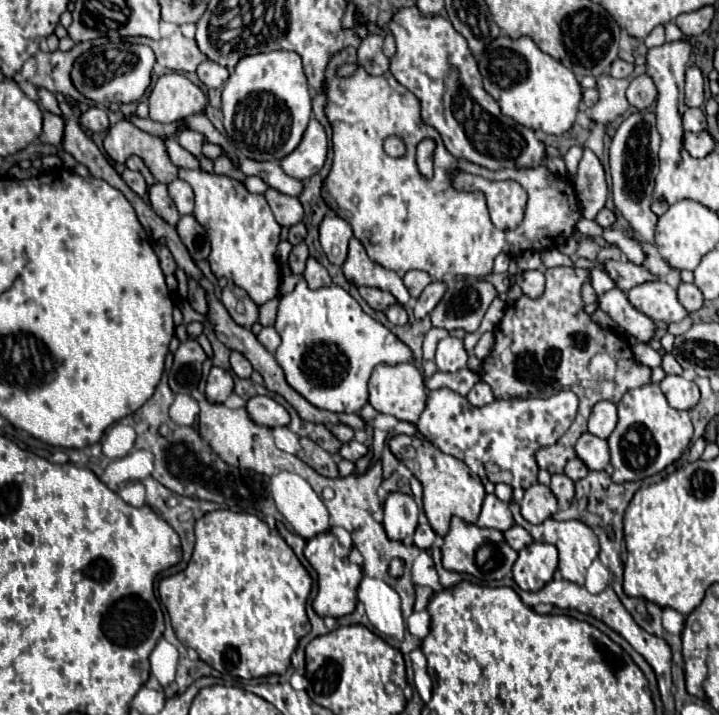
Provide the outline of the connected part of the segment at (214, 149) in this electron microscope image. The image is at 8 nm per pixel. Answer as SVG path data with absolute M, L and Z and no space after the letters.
M206 141L206 143L202 145L202 153L204 153L204 157L208 157L208 159L212 159L212 161L216 161L220 155L226 155L226 151L224 151L220 145L214 145L214 143L210 143L210 141Z

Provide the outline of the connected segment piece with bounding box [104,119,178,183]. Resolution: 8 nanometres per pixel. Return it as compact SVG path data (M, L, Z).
M126 119L110 127L104 139L104 149L116 163L124 163L130 155L142 157L150 173L160 183L172 183L178 177L178 167L170 161L164 139L140 131Z

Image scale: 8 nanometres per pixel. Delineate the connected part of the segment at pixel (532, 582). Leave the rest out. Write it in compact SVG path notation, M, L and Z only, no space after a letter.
M532 541L518 551L518 559L512 567L514 581L524 591L542 589L558 567L558 551L554 545Z

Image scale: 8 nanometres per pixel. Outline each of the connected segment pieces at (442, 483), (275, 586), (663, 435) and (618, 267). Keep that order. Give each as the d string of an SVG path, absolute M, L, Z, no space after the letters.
M394 435L390 439L390 451L396 457L400 457L400 449L406 445L412 445L416 449L416 457L404 463L424 487L424 511L426 511L426 517L430 519L430 527L438 535L446 535L450 527L450 519L454 515L458 515L466 523L476 523L480 515L480 507L486 497L480 477L470 473L466 463L462 463L460 459L454 459L452 455L438 451L438 447L434 447L430 441L422 441L420 437L410 437L410 435Z
M229 509L210 511L210 513L206 513L204 517L200 517L196 521L196 545L194 545L194 553L192 553L192 559L190 559L188 567L178 575L162 579L160 587L158 587L160 599L162 599L162 603L164 603L164 607L166 607L168 615L170 615L170 621L172 621L172 627L176 631L178 641L182 645L186 645L186 647L196 649L200 659L206 661L216 671L228 673L228 675L234 675L234 677L242 677L242 679L284 675L286 673L286 669L290 665L290 655L296 651L298 641L304 635L310 633L310 623L308 623L308 617L306 617L306 599L308 599L310 591L312 591L312 577L306 571L306 567L298 561L294 551L288 547L288 543L282 539L282 535L276 529L270 529L256 515L250 515L250 513L244 513L244 511L230 511Z
M656 383L626 391L618 403L618 423L608 437L614 483L642 481L678 461L692 439L694 427L688 411L672 409Z
M620 259L620 261L606 261L604 265L604 271L608 273L608 277L616 283L618 289L622 291L630 291L634 285L640 285L640 283L646 283L646 281L652 281L656 279L648 269L644 269L642 265L634 265L626 259Z

